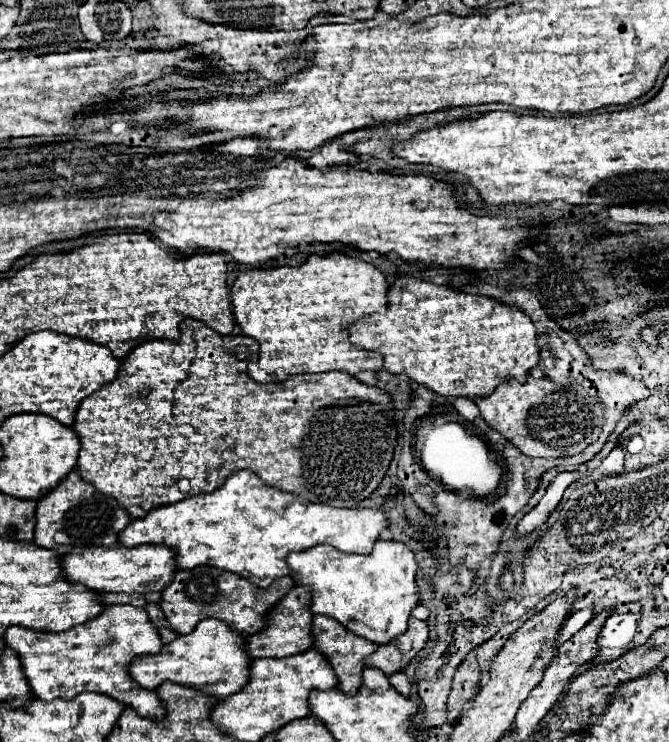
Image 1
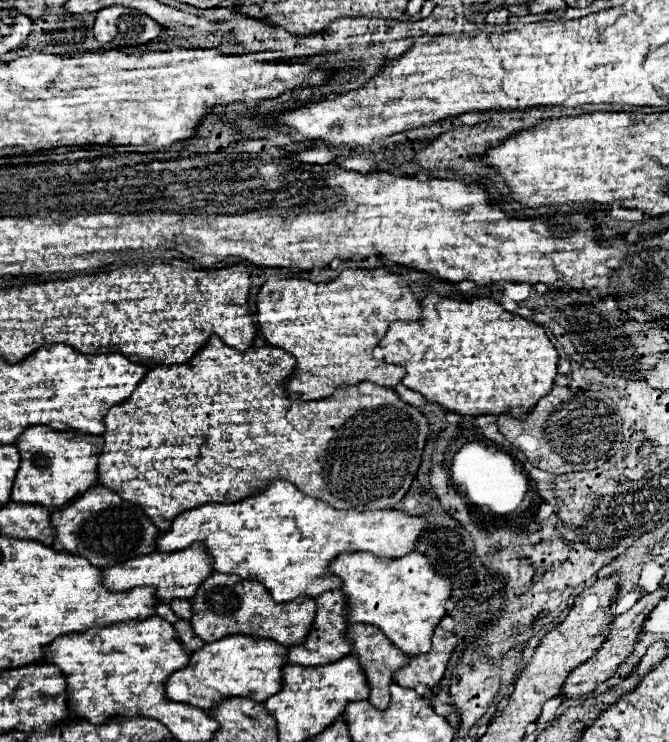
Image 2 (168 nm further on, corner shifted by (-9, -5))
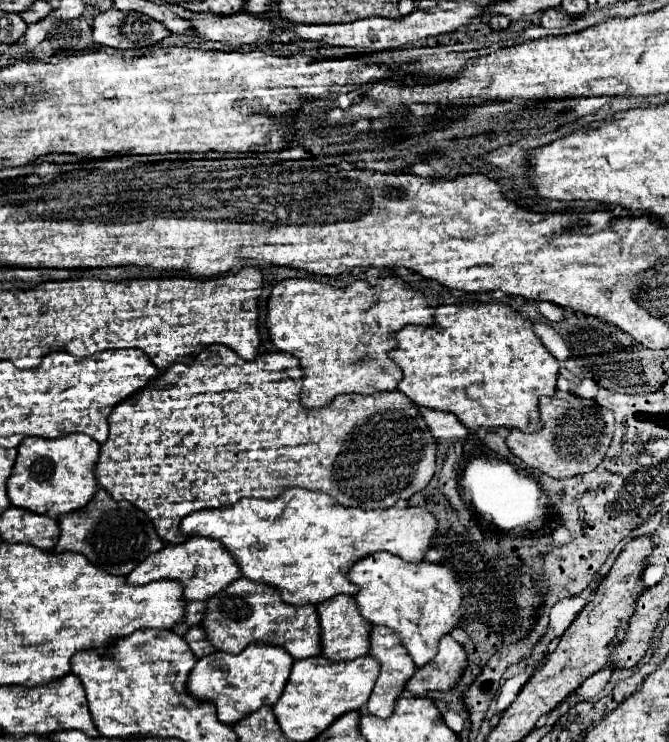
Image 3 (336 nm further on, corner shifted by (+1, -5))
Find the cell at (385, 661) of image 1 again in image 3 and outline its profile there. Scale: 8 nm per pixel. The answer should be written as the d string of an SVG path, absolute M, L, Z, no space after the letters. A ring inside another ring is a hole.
M446 634L440 638L436 658L432 658L426 666L420 666L414 672L414 678L410 678L410 682L406 684L406 690L416 696L428 690L446 692L458 682L464 666L466 666L464 648L450 634Z

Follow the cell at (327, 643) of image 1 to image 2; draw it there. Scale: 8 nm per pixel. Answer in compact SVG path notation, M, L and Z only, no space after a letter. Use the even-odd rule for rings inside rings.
M350 624L348 626L348 640L352 642L352 654L356 654L368 674L368 684L370 684L370 698L368 702L372 702L378 710L388 708L390 704L390 684L394 682L394 672L404 668L406 662L410 660L410 656L406 656L402 650L398 650L388 638L384 638L384 632L376 626L368 626L368 624Z

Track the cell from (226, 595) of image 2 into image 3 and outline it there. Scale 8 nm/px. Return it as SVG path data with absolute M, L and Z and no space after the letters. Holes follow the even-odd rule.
M238 578L226 590L214 594L214 598L204 600L206 612L202 628L208 642L216 650L238 654L248 644L274 644L292 654L292 658L310 658L320 654L320 634L318 634L318 614L314 606L290 606L280 600L276 588L252 582L248 578Z

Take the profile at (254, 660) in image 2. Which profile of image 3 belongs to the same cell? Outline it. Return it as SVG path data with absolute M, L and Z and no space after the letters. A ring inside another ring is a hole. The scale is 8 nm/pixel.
M250 644L240 654L212 652L196 660L186 690L200 702L214 702L220 722L234 724L260 706L274 706L286 686L292 662L294 658L284 648L272 644Z

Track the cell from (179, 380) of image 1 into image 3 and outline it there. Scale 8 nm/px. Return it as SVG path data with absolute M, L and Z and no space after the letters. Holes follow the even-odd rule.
M222 344L206 346L192 360L192 364L170 366L168 370L160 372L158 378L154 382L150 382L150 386L138 390L136 394L132 394L132 398L126 398L118 406L114 406L114 410L108 416L110 436L104 444L100 444L100 456L96 462L96 472L94 472L96 480L114 500L128 500L136 508L146 512L146 516L152 520L158 536L162 540L166 540L168 544L178 544L178 542L186 540L186 536L182 536L178 532L178 526L180 526L180 520L184 516L188 516L190 512L232 506L244 496L276 498L284 488L300 486L306 490L324 492L324 494L332 496L334 500L338 500L346 508L392 508L394 502L408 500L412 494L420 492L430 482L430 478L434 476L434 470L436 470L436 438L426 428L422 416L418 414L416 404L410 398L406 398L402 392L392 390L392 392L378 392L378 394L370 394L370 396L342 394L330 406L302 408L300 398L298 398L300 386L302 386L302 372L298 368L298 360L286 352L270 352L270 354L260 354L254 360L242 360L228 346L222 346ZM352 432L354 432L354 446L344 446L352 438Z

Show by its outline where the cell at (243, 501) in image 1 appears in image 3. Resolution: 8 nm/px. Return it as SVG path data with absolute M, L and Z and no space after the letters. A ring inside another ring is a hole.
M286 488L272 500L242 498L230 508L192 512L180 522L184 536L218 540L236 560L244 578L274 586L282 602L320 604L336 594L356 594L346 570L372 552L390 552L408 562L424 560L436 518L424 508L360 510L344 508L334 498L306 488Z

